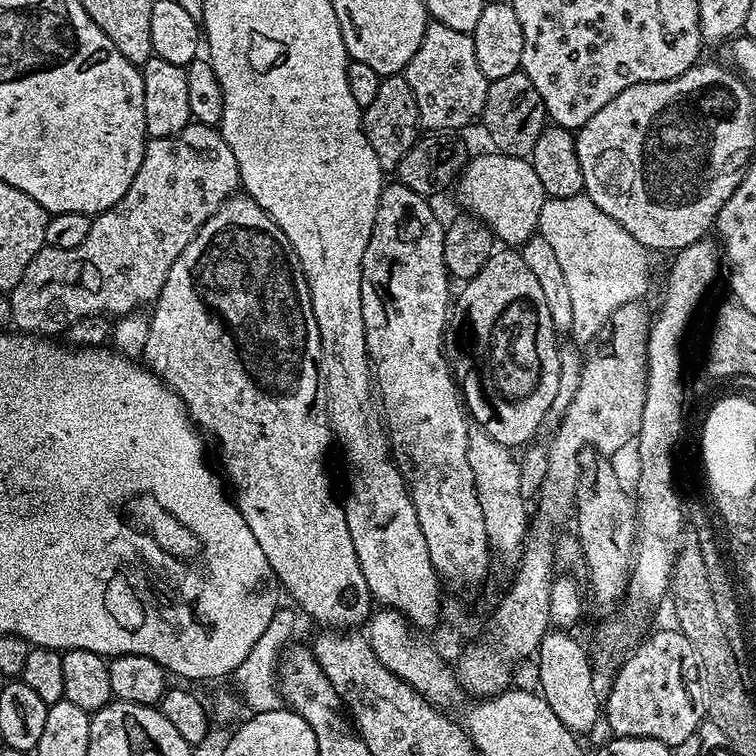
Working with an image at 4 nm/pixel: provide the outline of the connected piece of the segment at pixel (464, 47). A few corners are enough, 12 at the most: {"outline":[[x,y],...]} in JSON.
{"outline":[[432,20],[402,74],[419,127],[484,111],[490,81],[470,32]]}

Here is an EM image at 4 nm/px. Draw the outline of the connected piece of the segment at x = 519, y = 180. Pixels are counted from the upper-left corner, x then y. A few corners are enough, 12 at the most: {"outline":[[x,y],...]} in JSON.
{"outline":[[488,150],[459,173],[456,200],[504,246],[537,235],[534,166]]}

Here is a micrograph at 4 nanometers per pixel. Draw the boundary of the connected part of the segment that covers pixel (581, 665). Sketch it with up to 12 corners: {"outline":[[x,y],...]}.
{"outline":[[568,630],[542,638],[539,695],[569,730],[602,716],[592,664]]}

